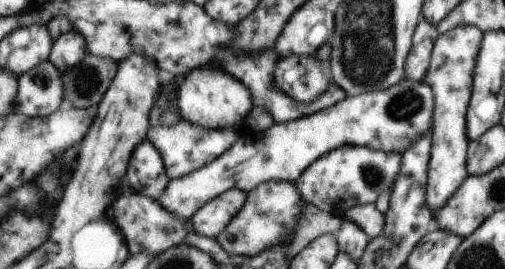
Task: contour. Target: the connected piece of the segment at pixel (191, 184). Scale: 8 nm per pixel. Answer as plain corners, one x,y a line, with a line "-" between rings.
402,79
398,84
392,85
384,90
370,91
356,96
346,96
336,104
315,112
310,116
299,118
293,121
274,123
270,128
263,131
255,131
248,138
238,138
238,142
223,152
212,162
205,164
202,168
187,174
186,176
170,179
158,202
164,209
175,214
175,217
190,221
193,214
204,206
215,196
226,192
234,187
243,190
245,193
256,188
259,184
268,181
292,181
295,180
315,160
323,154
341,146
352,145
368,147
372,150
385,153
403,154
412,144
424,135
431,132
433,122
434,97
430,85
424,81
413,81

